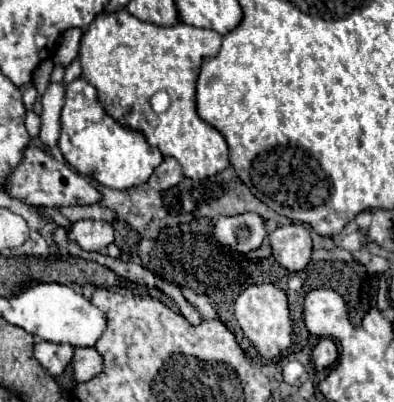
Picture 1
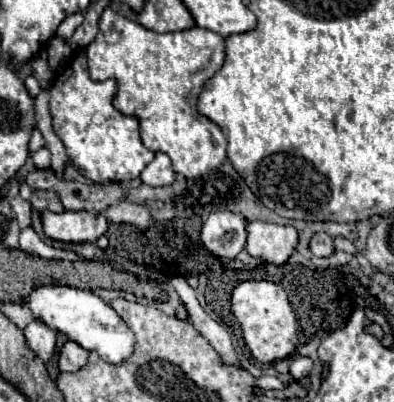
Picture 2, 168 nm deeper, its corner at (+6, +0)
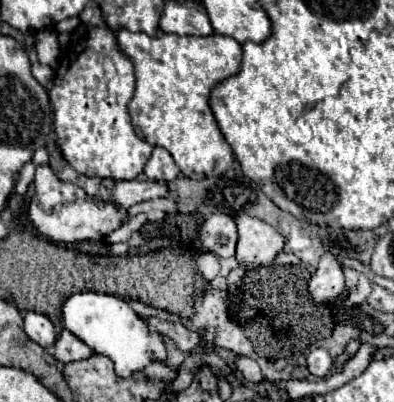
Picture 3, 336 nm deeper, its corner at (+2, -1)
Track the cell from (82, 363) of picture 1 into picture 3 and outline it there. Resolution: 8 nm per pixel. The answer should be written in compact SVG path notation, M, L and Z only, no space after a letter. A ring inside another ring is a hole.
M66 328L60 332L60 336L54 342L54 358L62 364L74 362L74 360L84 360L90 356L92 356L92 350Z

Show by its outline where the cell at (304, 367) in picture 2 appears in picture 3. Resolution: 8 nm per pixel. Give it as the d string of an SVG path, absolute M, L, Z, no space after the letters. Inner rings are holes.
M314 348L314 350L308 354L308 362L306 362L306 364L308 364L310 374L314 374L316 378L322 380L322 378L328 376L334 360L332 360L332 356L330 356L330 352L328 352L326 348Z

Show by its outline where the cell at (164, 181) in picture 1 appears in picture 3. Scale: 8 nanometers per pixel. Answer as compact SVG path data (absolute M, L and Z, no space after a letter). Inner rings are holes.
M156 146L150 160L146 162L144 174L148 176L148 180L156 180L156 182L170 182L178 176L178 166L174 164L172 154L166 148Z

